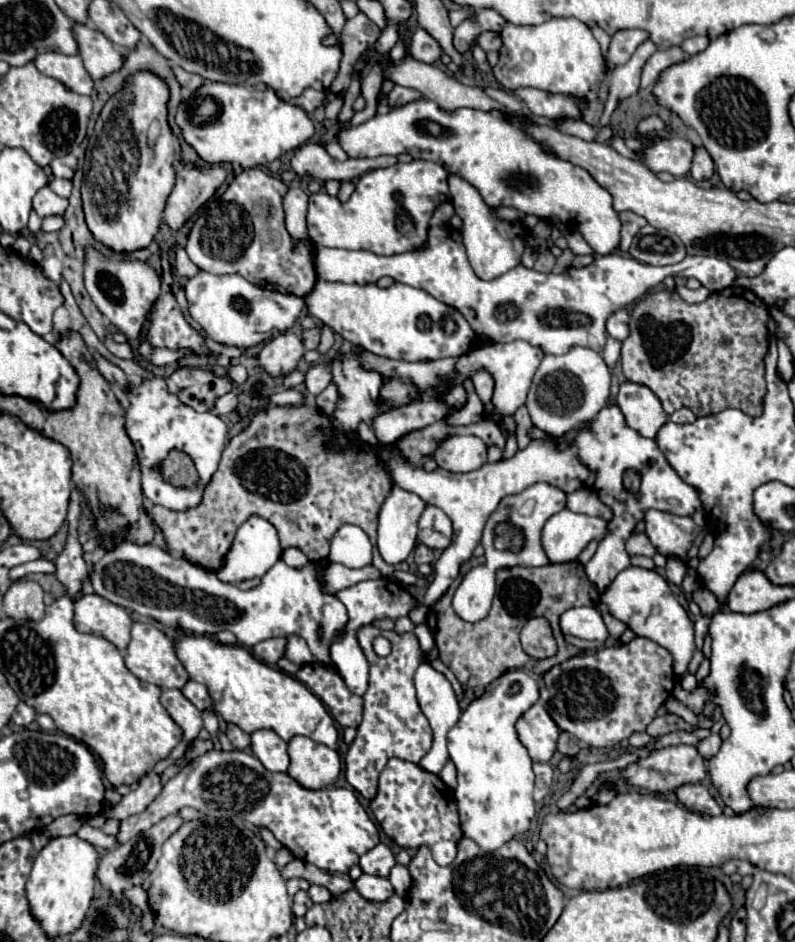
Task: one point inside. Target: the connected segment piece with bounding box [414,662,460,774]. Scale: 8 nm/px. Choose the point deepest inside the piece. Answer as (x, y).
(439, 704)

